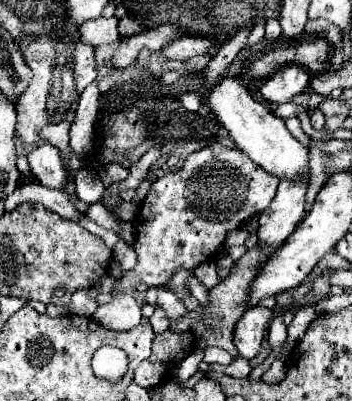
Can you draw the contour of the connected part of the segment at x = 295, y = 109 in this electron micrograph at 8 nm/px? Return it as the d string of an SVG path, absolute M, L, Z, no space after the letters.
M287 102L287 104L283 104L283 108L277 108L275 114L277 114L279 118L291 118L291 116L299 116L301 110L307 112L305 106L299 106L299 104L295 104L295 102Z

